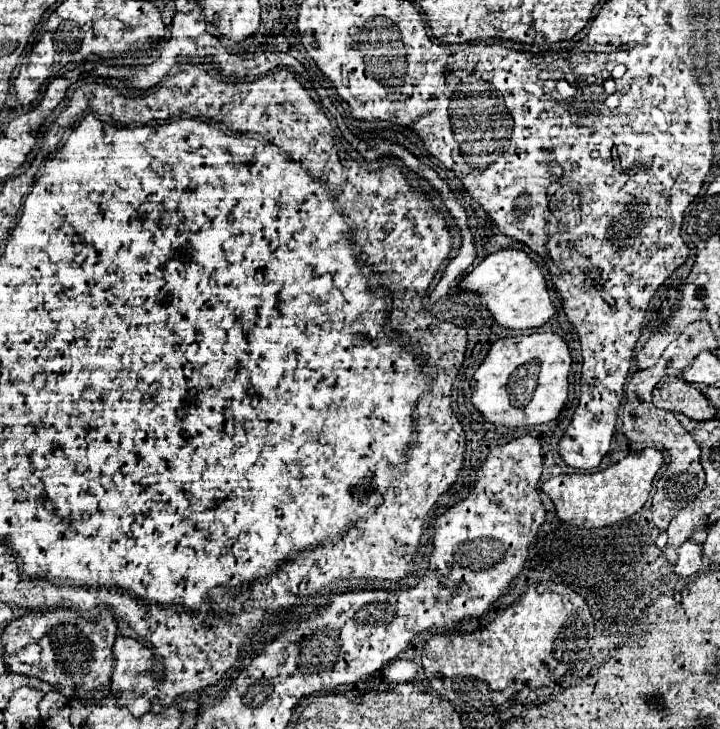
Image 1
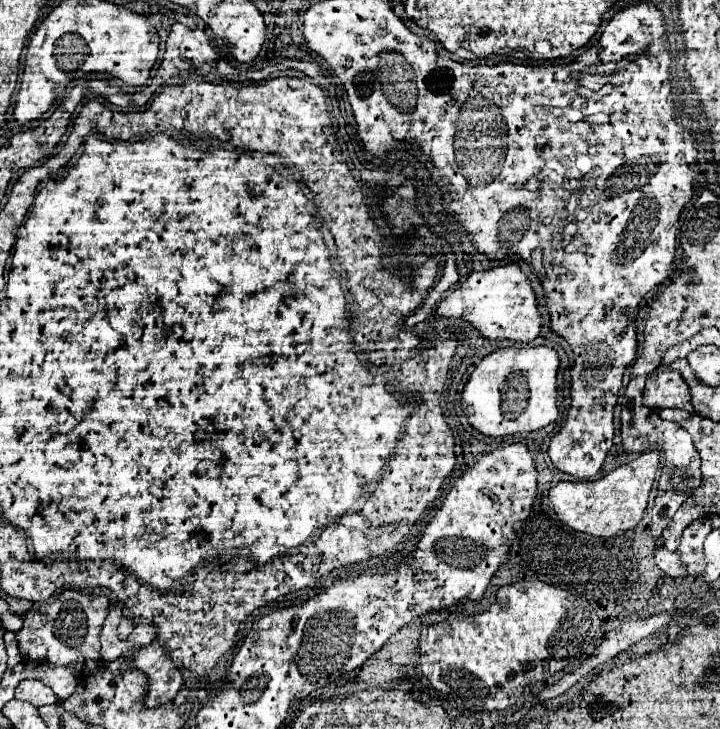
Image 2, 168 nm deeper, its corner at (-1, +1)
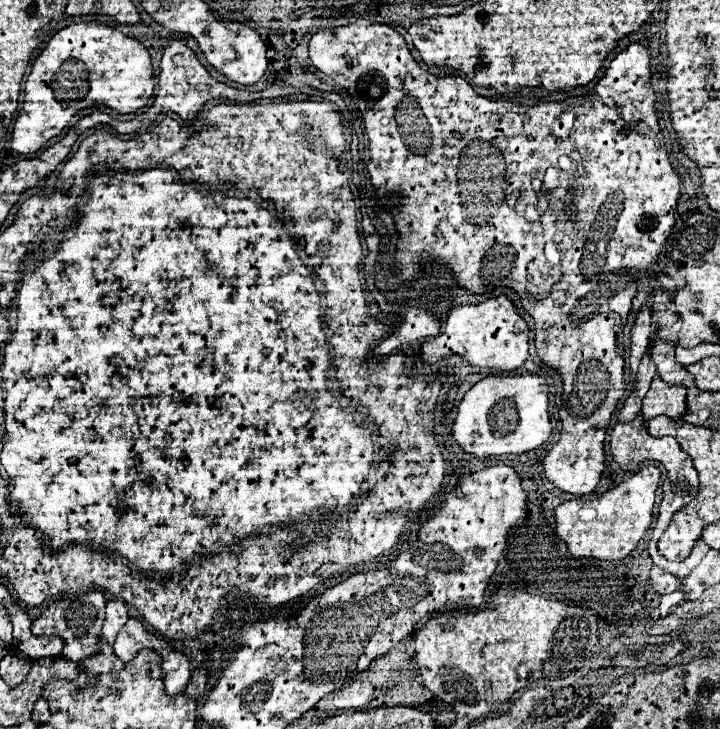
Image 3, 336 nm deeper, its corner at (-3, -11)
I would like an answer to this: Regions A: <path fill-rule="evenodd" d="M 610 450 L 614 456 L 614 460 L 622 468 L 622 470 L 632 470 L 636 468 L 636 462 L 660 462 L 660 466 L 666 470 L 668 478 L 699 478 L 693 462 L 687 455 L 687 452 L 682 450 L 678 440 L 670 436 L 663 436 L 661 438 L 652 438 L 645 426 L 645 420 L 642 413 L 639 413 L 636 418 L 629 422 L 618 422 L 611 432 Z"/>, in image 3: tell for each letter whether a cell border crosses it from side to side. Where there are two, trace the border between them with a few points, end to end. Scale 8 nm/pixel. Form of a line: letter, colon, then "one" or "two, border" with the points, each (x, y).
A: one

